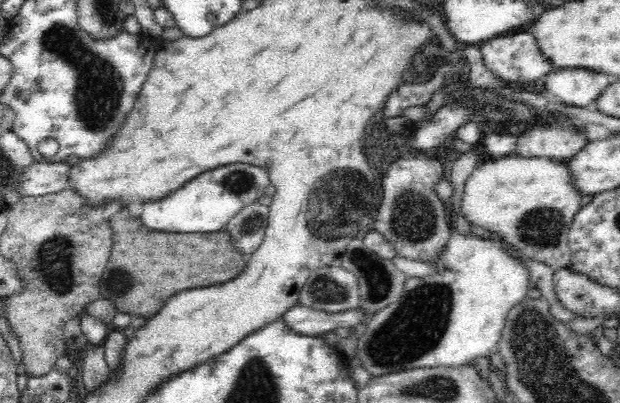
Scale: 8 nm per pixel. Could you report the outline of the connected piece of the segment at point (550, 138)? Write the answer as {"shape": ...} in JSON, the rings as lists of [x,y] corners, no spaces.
{"shape":[[[544,123],[518,137],[514,154],[524,158],[548,157],[557,163],[568,163],[588,142],[584,133],[570,129],[570,125]]]}

